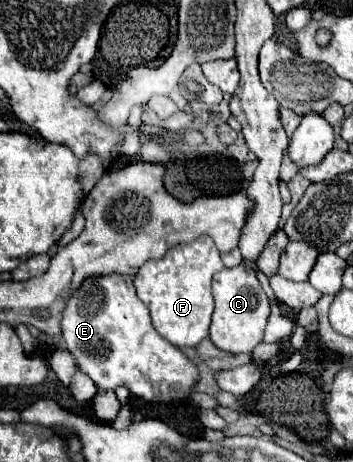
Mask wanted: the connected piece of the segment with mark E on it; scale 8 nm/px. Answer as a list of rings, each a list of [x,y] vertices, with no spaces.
[[[106,274],[106,276],[88,276],[70,296],[68,296],[68,302],[66,302],[66,308],[64,308],[64,314],[62,314],[62,336],[64,336],[64,344],[68,348],[68,352],[76,358],[76,362],[80,364],[82,372],[86,372],[94,384],[100,388],[100,390],[116,390],[118,386],[126,386],[134,396],[140,396],[144,400],[158,400],[158,402],[172,402],[172,400],[182,400],[182,398],[188,398],[190,396],[190,388],[192,384],[196,382],[198,378],[198,370],[196,366],[176,348],[172,346],[168,340],[164,340],[152,326],[152,318],[150,318],[150,310],[146,308],[146,304],[136,296],[136,290],[134,290],[134,278],[130,274]]]

